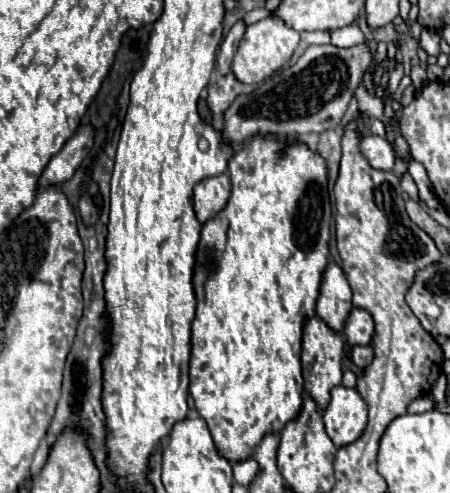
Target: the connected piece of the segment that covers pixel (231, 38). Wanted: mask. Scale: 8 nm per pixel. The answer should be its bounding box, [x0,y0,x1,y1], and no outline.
[217,20,245,74]

